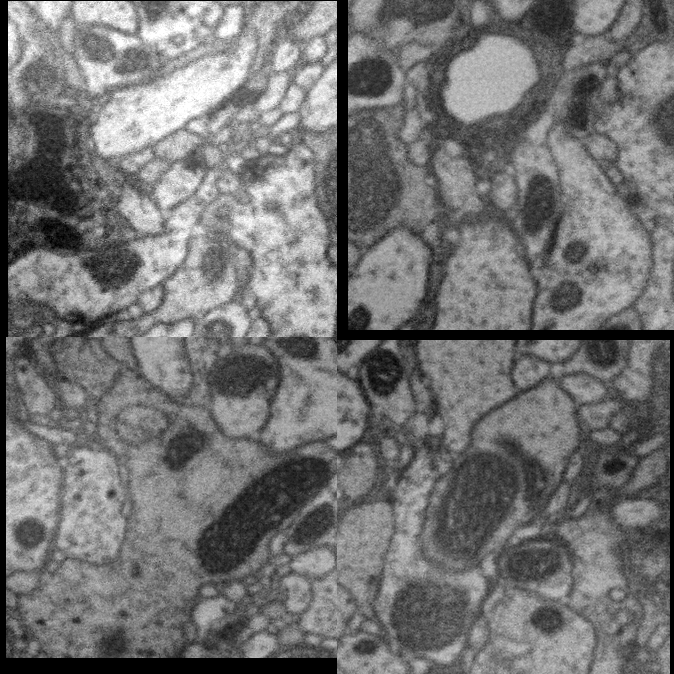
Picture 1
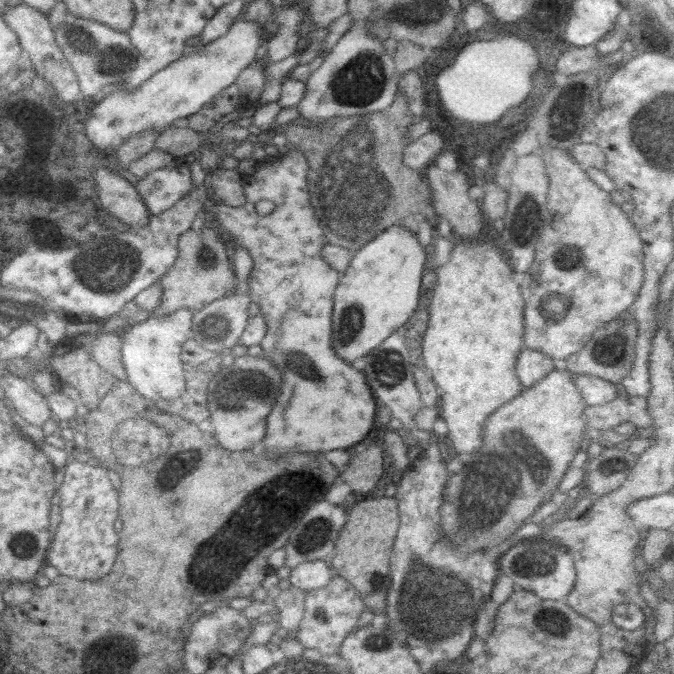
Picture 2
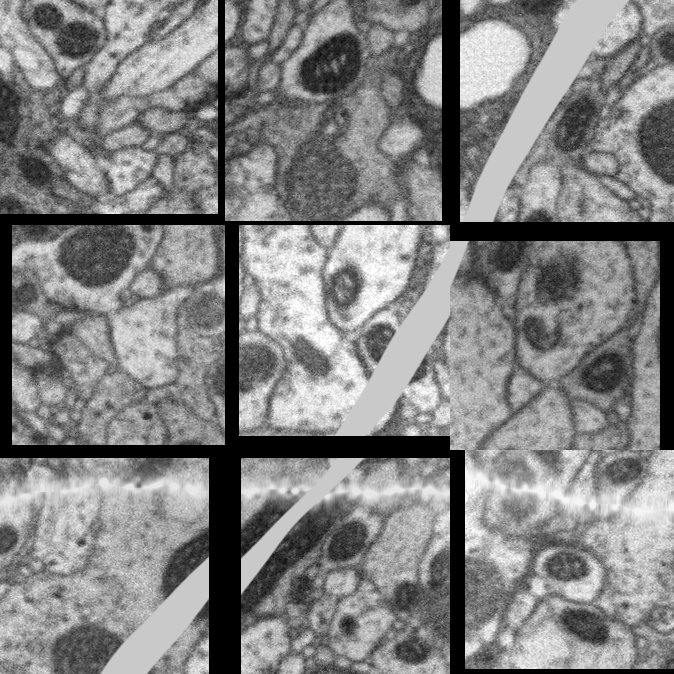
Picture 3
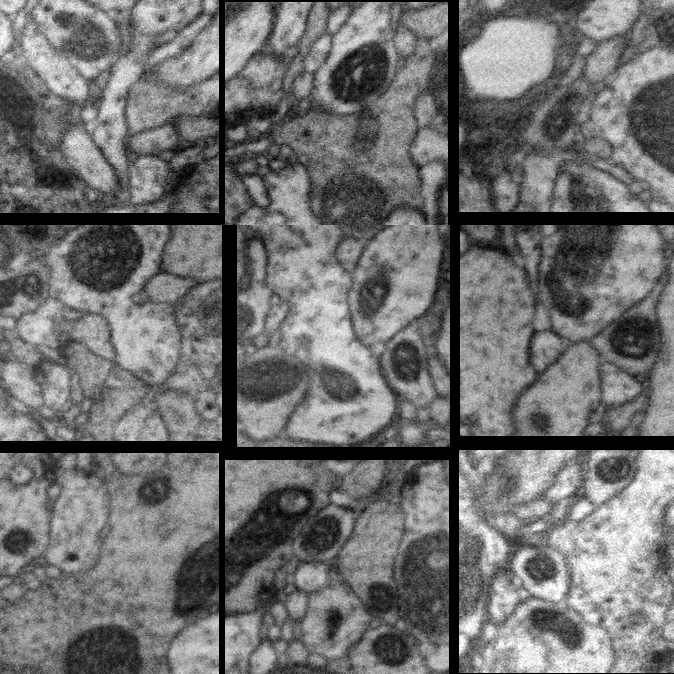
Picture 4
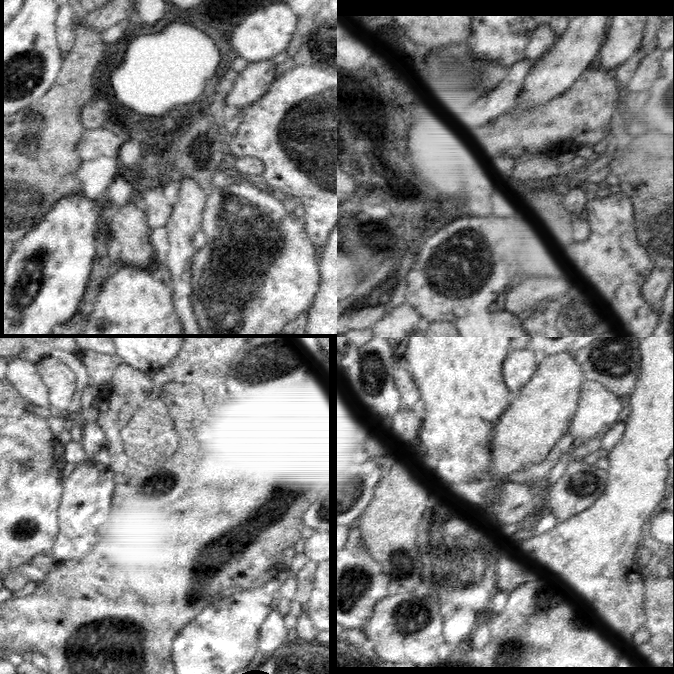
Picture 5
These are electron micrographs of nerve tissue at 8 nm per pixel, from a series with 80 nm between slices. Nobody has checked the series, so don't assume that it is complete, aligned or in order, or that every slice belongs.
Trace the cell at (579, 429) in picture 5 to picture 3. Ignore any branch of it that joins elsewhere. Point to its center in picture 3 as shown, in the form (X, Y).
(588, 418)

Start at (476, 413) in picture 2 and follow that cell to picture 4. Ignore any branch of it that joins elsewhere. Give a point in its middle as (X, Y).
(485, 330)

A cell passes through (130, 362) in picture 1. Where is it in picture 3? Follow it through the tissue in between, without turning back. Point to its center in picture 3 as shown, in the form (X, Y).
(95, 332)

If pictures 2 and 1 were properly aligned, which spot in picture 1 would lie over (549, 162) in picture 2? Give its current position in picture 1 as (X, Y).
(559, 155)

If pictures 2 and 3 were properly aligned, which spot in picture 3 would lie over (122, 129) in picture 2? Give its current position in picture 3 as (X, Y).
(94, 110)

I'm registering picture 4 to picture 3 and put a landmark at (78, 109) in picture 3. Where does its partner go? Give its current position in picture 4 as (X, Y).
(100, 116)

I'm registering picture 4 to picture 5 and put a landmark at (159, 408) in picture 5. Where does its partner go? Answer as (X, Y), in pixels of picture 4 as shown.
(152, 410)

